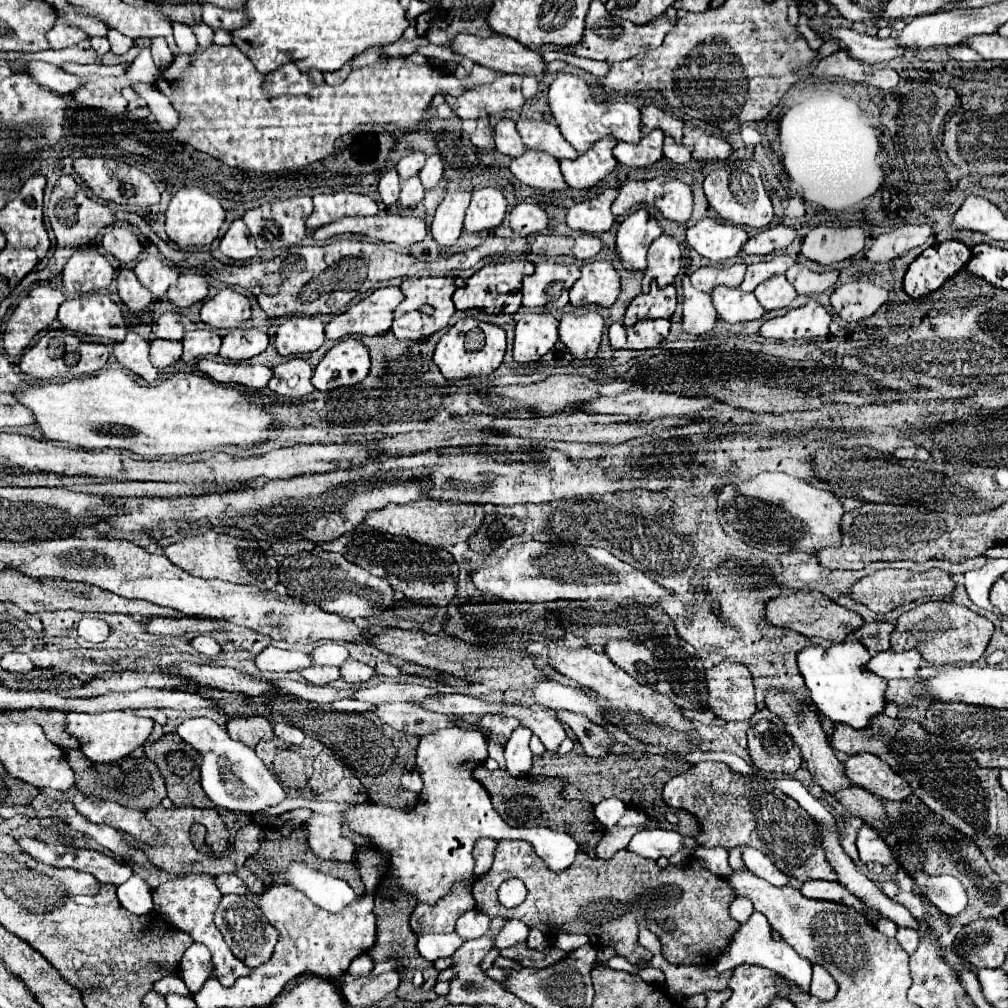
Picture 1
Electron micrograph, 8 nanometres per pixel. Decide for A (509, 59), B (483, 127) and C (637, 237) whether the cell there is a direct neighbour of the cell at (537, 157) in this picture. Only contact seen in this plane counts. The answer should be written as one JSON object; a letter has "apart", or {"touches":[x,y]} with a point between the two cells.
{"A":"apart","B":"apart","C":"apart"}

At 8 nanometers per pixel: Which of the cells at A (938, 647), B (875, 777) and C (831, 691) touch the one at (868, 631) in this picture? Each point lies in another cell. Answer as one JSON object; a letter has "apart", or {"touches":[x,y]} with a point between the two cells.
{"A":{"touches":[890,636]},"B":"apart","C":{"touches":[865,647]}}

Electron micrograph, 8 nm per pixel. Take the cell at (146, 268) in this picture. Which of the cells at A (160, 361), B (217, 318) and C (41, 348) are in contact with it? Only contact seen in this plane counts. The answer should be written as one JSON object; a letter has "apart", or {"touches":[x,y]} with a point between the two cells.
{"A":"apart","B":"apart","C":"apart"}

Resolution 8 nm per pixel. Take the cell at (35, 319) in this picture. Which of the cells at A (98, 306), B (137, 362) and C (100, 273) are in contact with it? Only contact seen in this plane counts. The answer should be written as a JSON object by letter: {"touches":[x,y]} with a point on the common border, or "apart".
{"A":{"touches":[59,306]},"B":"apart","C":{"touches":[64,291]}}

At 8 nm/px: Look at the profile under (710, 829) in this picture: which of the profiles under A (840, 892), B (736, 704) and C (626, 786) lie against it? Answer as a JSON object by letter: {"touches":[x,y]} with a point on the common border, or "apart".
{"A":{"touches":[820,879]},"B":"apart","C":{"touches":[679,808]}}

